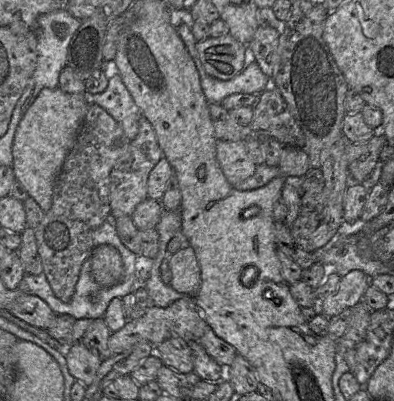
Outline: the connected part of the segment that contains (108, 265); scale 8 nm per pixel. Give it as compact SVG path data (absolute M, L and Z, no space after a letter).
M112 245L93 249L91 258L92 276L102 288L111 288L124 279L125 269L119 251Z

